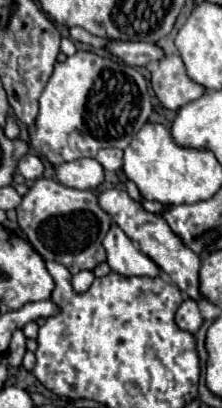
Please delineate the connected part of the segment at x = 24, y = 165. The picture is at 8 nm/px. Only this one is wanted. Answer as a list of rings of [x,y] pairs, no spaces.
[[[27,153],[25,157],[21,157],[17,169],[19,169],[19,173],[21,173],[25,179],[29,179],[29,181],[35,181],[35,179],[39,179],[39,177],[43,175],[43,163],[41,163],[41,159],[39,159],[37,155],[33,155],[33,153]]]

